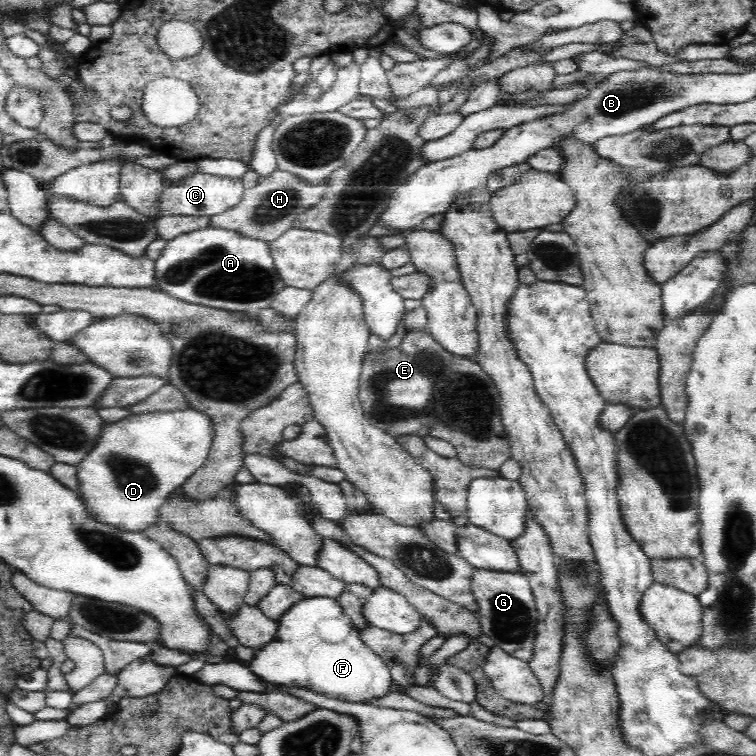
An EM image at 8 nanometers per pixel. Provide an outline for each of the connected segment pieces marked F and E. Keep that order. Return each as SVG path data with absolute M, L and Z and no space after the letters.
M306 597L282 617L275 641L256 650L250 661L237 660L268 691L300 688L352 704L368 704L394 692L395 682L386 661L368 647L336 600Z
M407 328L407 331L401 336L401 341L397 345L368 348L362 357L357 397L361 402L363 416L368 422L376 425L378 428L384 429L386 432L391 433L391 435L395 437L402 435L422 436L423 434L432 434L434 436L444 438L456 447L457 457L461 461L464 461L464 464L467 464L468 466L498 469L505 460L508 460L511 457L510 441L508 440L506 429L501 423L500 393L496 388L492 377L482 368L482 366L480 366L480 363L477 363L475 360L461 359L458 356L455 357L454 355L450 355L449 352L446 352L433 339L433 336L426 328Z

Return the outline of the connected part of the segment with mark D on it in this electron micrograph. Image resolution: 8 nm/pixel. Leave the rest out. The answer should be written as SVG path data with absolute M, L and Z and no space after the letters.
M192 407L135 414L126 420L110 423L104 428L96 448L76 467L76 494L84 504L84 513L88 519L120 531L144 533L155 528L162 523L161 516L174 495L206 462L215 436L215 420L212 416Z

